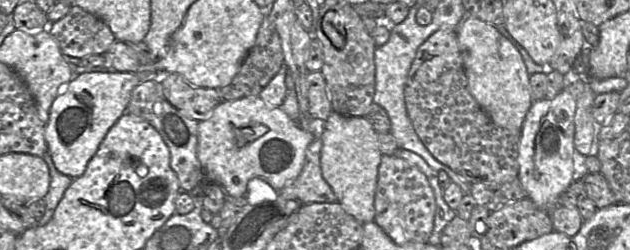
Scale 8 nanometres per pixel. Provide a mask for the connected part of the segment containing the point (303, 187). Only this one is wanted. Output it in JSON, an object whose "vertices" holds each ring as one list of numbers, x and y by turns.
{"vertices":[[314,138,314,144,306,150,305,162,298,177,279,191,285,199,298,200,303,204,335,203,336,196,322,177,320,167,322,142]]}

